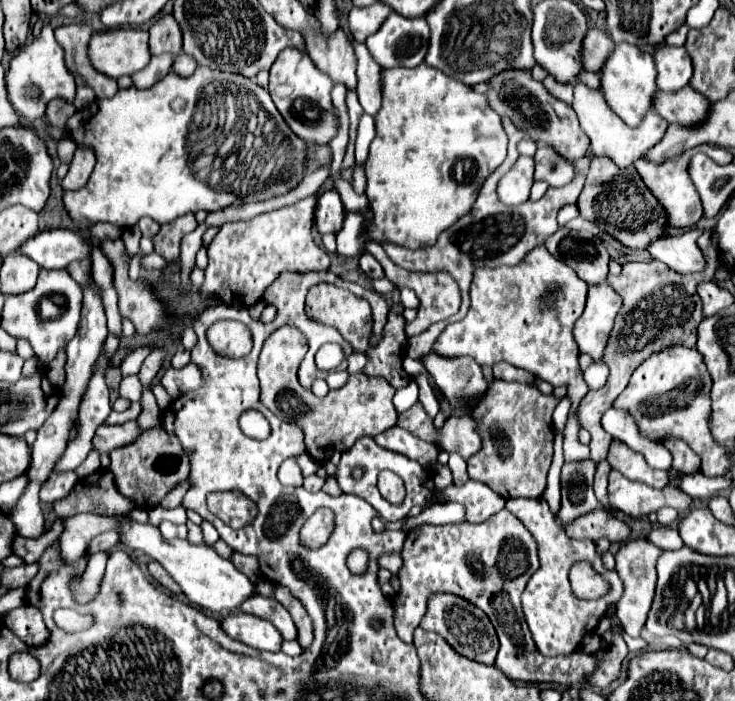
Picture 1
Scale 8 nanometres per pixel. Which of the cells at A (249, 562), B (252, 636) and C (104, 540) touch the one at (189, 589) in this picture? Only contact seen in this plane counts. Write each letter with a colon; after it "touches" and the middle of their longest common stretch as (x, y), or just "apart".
A: touches (241, 572)
B: touches (231, 613)
C: touches (120, 537)

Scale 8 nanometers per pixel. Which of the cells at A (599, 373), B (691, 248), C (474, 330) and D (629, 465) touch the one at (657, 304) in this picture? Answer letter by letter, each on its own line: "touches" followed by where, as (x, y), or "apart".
A: touches (607, 376)
B: touches (691, 272)
C: touches (582, 398)
D: touches (608, 448)

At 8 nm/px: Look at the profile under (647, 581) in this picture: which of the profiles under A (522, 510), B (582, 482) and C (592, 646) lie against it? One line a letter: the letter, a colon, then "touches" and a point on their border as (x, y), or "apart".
A: touches (621, 581)
B: apart
C: apart

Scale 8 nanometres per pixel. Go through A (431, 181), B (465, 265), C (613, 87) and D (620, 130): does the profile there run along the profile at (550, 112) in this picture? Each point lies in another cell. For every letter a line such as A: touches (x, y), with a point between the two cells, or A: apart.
A: touches (492, 107)
B: touches (515, 124)
C: apart
D: touches (580, 127)

